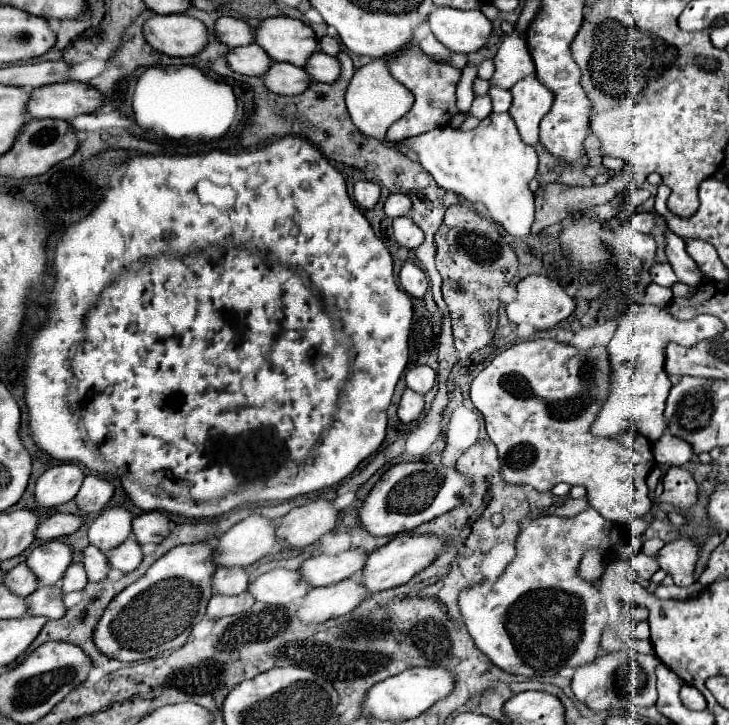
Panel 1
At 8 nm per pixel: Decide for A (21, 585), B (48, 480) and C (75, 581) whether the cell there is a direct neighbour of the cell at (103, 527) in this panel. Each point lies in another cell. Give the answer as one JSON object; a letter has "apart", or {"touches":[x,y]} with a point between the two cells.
{"A":"apart","B":"apart","C":"apart"}

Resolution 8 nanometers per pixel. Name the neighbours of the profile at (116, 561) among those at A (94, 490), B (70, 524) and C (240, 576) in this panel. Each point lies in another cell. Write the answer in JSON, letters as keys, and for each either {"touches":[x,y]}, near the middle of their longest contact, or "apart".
{"A":"apart","B":"apart","C":"apart"}

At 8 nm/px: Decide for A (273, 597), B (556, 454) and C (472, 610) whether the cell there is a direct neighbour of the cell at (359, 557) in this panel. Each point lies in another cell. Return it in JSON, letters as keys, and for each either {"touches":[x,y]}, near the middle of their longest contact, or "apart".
{"A":{"touches":[302,580]},"B":"apart","C":"apart"}

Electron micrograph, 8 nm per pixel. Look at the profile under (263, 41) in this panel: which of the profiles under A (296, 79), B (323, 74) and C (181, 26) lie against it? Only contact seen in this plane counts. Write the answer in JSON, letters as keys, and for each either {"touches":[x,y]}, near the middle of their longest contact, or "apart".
{"A":{"touches":[288,63]},"B":{"touches":[309,56]},"C":"apart"}

